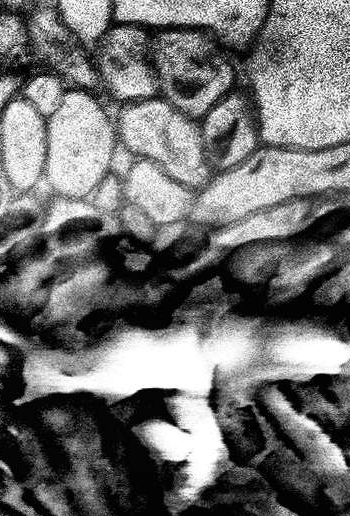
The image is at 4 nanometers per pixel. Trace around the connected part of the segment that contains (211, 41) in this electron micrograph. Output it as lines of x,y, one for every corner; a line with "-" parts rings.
172,28
165,33
162,40
162,50
158,52
157,78
160,81
161,91
165,99
169,100
172,106
176,106
185,116
201,118
220,102
235,87
234,84
234,64
230,61
230,56
225,52
221,39
215,38
211,33
200,28

